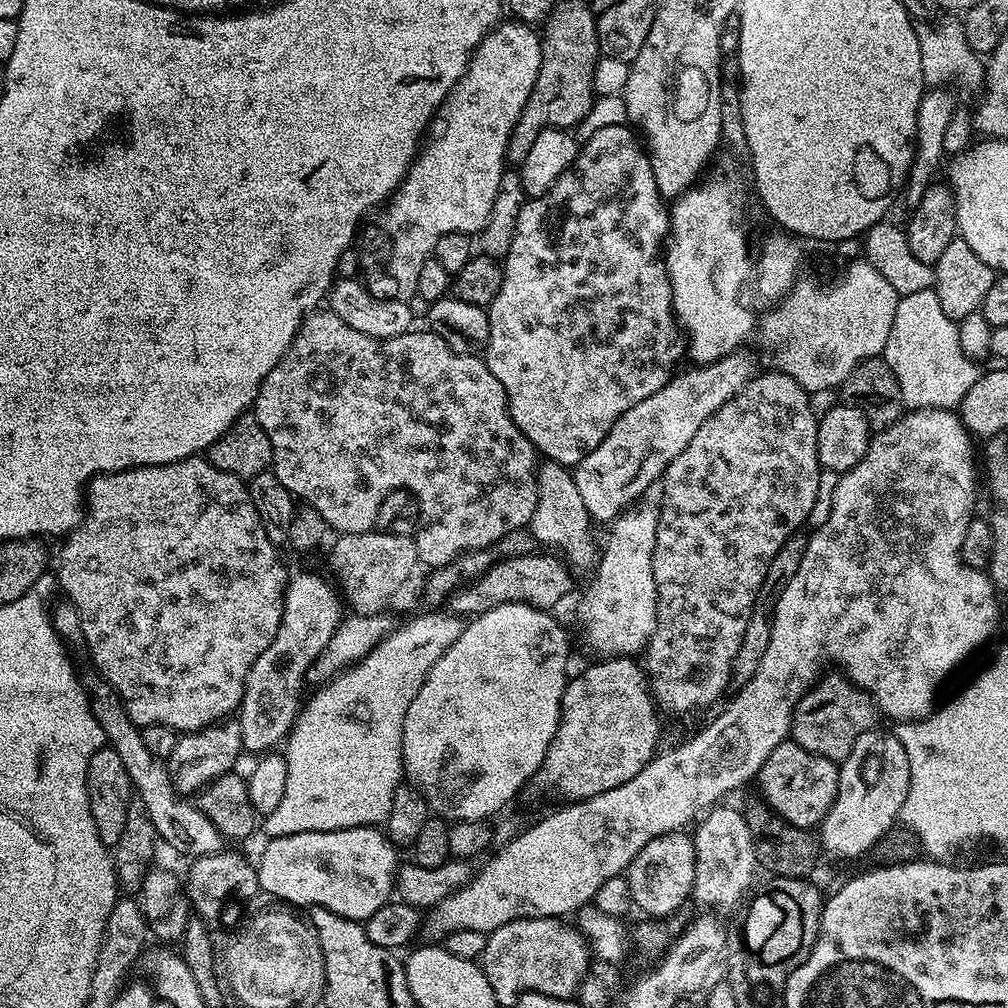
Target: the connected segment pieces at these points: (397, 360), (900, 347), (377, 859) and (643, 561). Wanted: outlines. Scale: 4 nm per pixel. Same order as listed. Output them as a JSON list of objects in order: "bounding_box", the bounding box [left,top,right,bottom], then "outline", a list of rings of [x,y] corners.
[{"bounding_box":[254,310,538,570],"outline":[[[313,310],[305,316],[292,340],[292,345],[288,348],[288,353],[276,363],[270,374],[266,374],[254,401],[254,415],[258,426],[262,426],[262,430],[266,430],[266,438],[270,438],[272,447],[270,468],[276,473],[278,482],[282,482],[282,486],[286,486],[286,490],[291,492],[297,501],[318,511],[327,527],[332,530],[337,528],[336,532],[340,534],[373,531],[376,528],[379,507],[387,495],[396,489],[411,492],[420,504],[419,528],[414,533],[417,554],[420,555],[421,563],[432,570],[453,563],[461,556],[476,552],[480,548],[491,549],[499,545],[503,536],[527,529],[531,525],[538,502],[536,489],[538,453],[526,438],[526,434],[522,434],[522,430],[518,430],[518,426],[510,418],[508,396],[502,390],[502,382],[498,382],[498,378],[490,374],[487,363],[479,355],[467,356],[450,350],[450,346],[446,346],[446,342],[442,342],[442,338],[438,338],[438,334],[430,330],[423,330],[424,332],[409,330],[401,336],[380,339],[354,330],[332,311],[320,311]]]},{"bounding_box":[882,288,982,409],"outline":[[[928,288],[900,297],[898,310],[894,314],[894,326],[890,330],[890,338],[886,342],[882,358],[890,366],[894,378],[898,378],[902,398],[909,409],[926,407],[955,409],[962,402],[962,398],[966,398],[966,390],[970,390],[970,386],[978,382],[982,374],[981,365],[971,360],[962,350],[956,333],[957,327],[957,321],[942,314],[942,302],[938,302],[933,289]]]},{"bounding_box":[255,827,398,922],"outline":[[[379,827],[274,836],[267,843],[260,864],[258,860],[255,865],[260,892],[285,900],[285,905],[329,908],[346,920],[363,922],[393,899],[398,848],[387,831]]]},{"bounding_box":[580,502,660,657],"outline":[[[636,502],[611,521],[612,533],[608,545],[603,545],[594,569],[592,581],[580,600],[580,624],[584,627],[584,640],[605,657],[632,656],[643,649],[656,629],[656,583],[654,582],[654,542],[658,530],[660,509],[655,503]]]}]

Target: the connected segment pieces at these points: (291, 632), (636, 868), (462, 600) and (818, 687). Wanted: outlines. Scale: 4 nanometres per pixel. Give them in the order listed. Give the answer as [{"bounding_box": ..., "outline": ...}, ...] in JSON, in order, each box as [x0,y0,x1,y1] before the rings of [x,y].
[{"bounding_box":[238,571,342,753],"outline":[[[293,571],[288,577],[284,589],[284,613],[282,622],[278,626],[278,634],[262,650],[262,654],[254,662],[250,674],[244,679],[244,701],[238,709],[238,723],[240,725],[240,742],[245,753],[265,753],[267,750],[275,749],[276,743],[283,741],[288,733],[292,731],[293,724],[302,707],[300,695],[304,692],[304,679],[307,681],[310,676],[310,669],[316,660],[326,650],[330,638],[336,633],[342,619],[342,600],[337,589],[327,584],[320,576],[312,572]]]},{"bounding_box":[626,831,696,917],"outline":[[[674,831],[646,842],[646,846],[642,846],[640,853],[630,862],[626,875],[630,882],[632,902],[648,915],[645,917],[668,916],[683,906],[684,899],[692,896],[696,851],[692,845],[692,836],[680,835],[684,834]]]},{"bounding_box":[447,554,573,618],"outline":[[[525,554],[497,559],[482,575],[447,597],[447,611],[461,618],[475,618],[481,612],[499,604],[533,604],[536,608],[555,609],[555,604],[566,599],[572,588],[573,569],[569,568],[559,555],[536,555]]]},{"bounding_box":[791,675,878,762],"outline":[[[821,675],[816,683],[796,702],[792,712],[791,739],[798,746],[818,754],[833,762],[843,762],[854,750],[854,742],[862,738],[862,734],[873,731],[877,727],[878,709],[876,701],[858,685],[852,683],[847,676]]]}]

